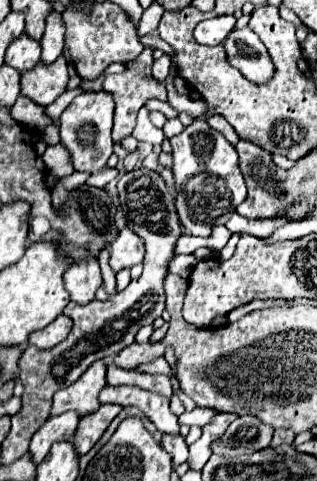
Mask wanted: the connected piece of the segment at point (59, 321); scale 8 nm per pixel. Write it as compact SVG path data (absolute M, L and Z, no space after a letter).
M59 315L51 325L47 325L47 327L43 327L43 329L31 333L29 343L35 345L35 347L39 347L39 349L49 349L49 347L61 343L61 341L69 335L71 325L73 325L71 317Z

